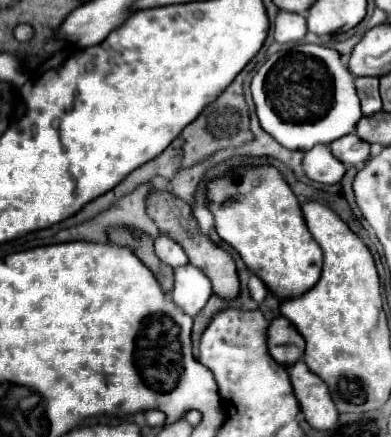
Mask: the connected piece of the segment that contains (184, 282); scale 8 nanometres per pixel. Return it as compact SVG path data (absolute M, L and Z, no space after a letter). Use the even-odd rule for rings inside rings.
M184 265L174 269L174 289L172 299L174 303L190 317L196 317L212 295L212 287L208 277L194 265Z

